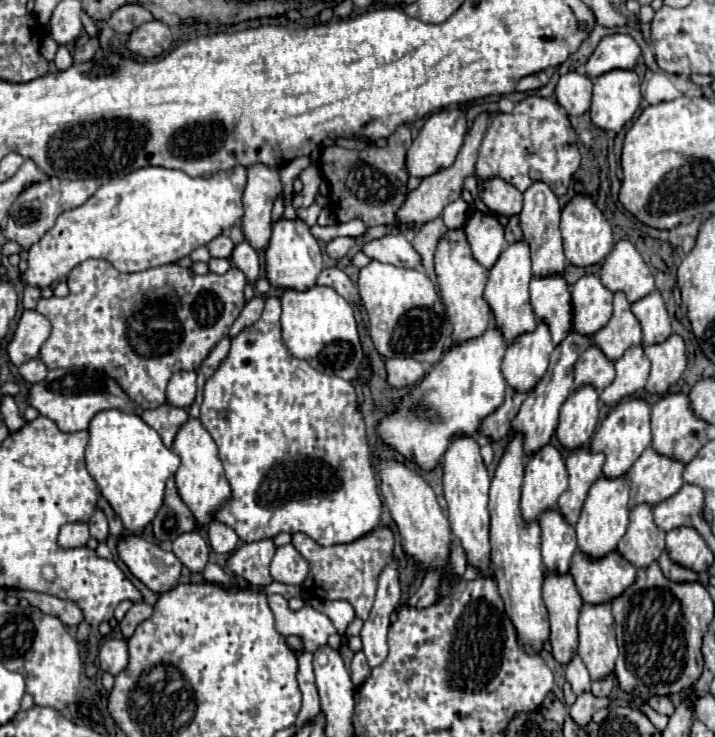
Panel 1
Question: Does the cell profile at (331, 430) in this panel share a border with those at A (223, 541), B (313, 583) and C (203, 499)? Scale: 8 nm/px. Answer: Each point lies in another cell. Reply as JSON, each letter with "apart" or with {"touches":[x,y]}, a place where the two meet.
{"A":{"touches":[229,526]},"B":{"touches":[334,544]},"C":{"touches":[221,462]}}

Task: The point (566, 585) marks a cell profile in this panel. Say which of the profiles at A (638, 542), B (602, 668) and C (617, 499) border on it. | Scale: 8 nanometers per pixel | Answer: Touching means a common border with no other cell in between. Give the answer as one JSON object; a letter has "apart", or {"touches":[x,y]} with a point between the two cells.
{"A":"apart","B":{"touches":[577,629]},"C":"apart"}

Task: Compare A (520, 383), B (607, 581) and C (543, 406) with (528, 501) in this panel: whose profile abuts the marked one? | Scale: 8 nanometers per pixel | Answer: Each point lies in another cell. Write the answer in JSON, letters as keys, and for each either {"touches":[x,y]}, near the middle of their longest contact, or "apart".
{"A":"apart","B":"apart","C":{"touches":[538,450]}}

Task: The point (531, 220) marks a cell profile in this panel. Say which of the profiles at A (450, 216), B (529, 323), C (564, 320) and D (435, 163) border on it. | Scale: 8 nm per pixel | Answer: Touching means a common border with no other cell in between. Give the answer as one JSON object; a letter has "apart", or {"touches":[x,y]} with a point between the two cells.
{"A":"apart","B":{"touches":[530,256]},"C":{"touches":[548,275]},"D":"apart"}

